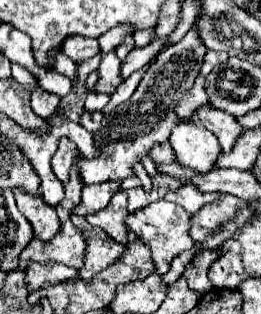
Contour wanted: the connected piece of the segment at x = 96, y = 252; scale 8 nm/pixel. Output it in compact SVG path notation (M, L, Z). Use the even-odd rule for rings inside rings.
M71 217L73 225L81 229L89 241L87 251L85 251L85 265L79 269L81 279L91 279L95 273L107 269L115 259L119 259L125 253L125 245L113 241L107 237L107 233L99 227L93 227L85 221L85 217Z

